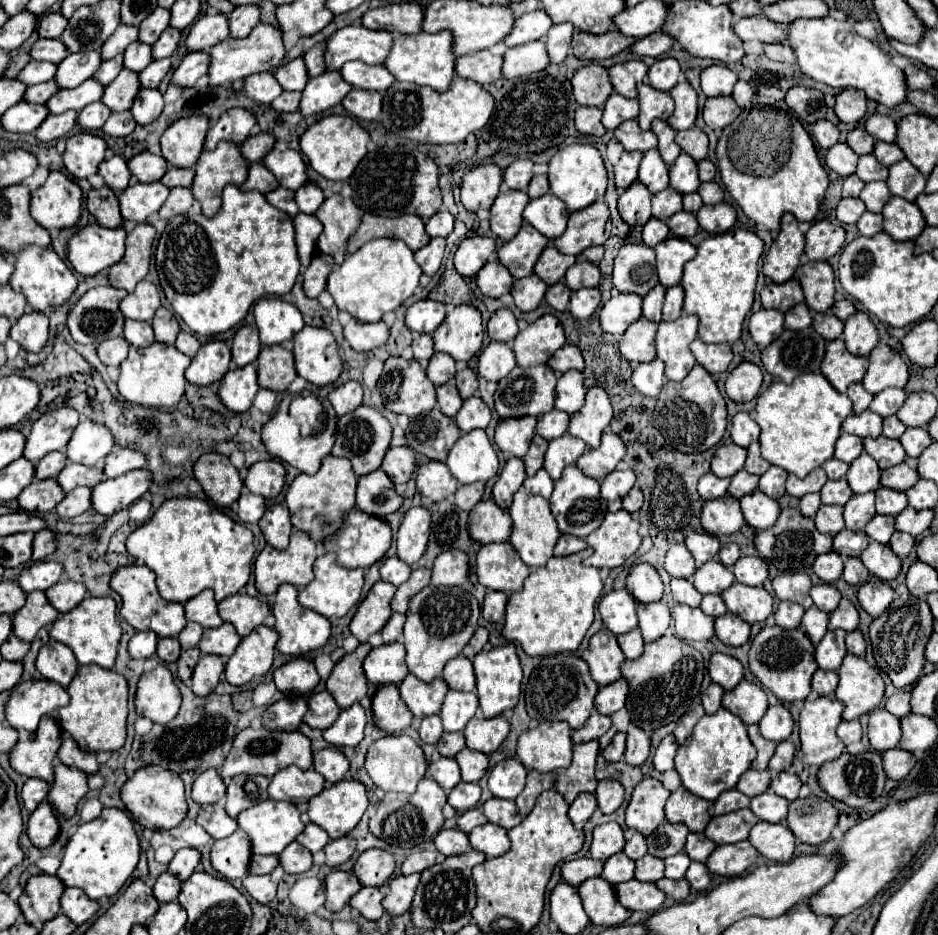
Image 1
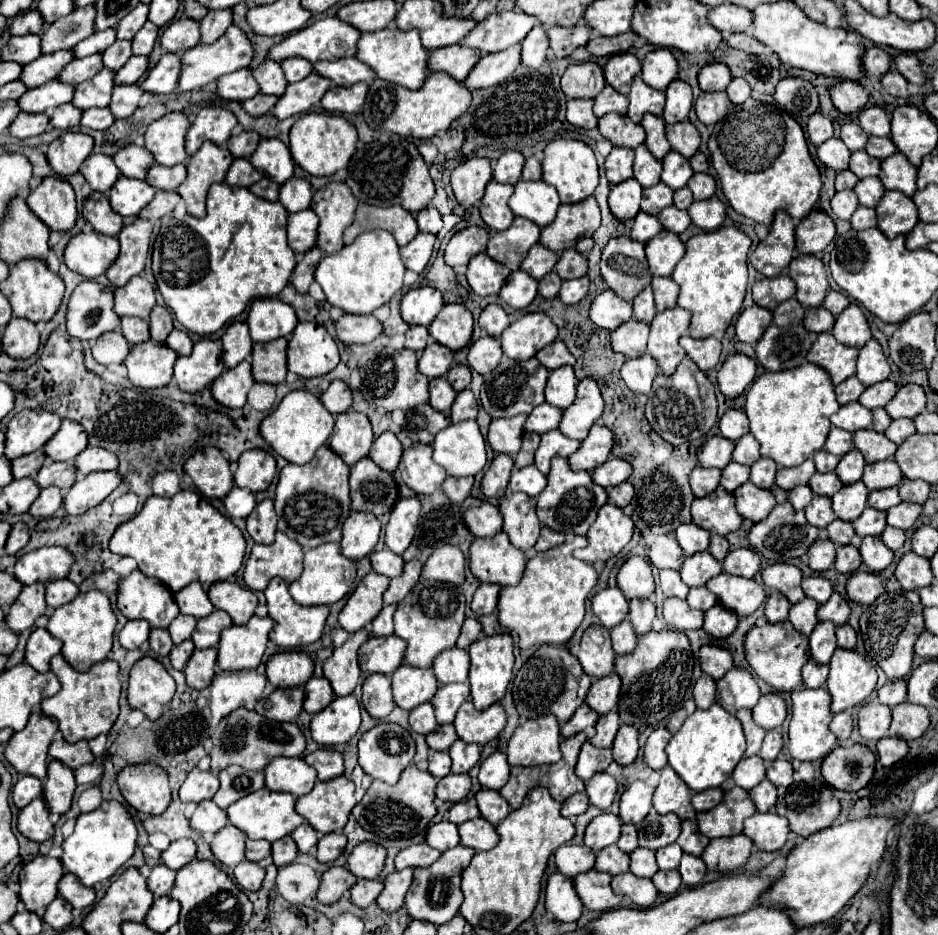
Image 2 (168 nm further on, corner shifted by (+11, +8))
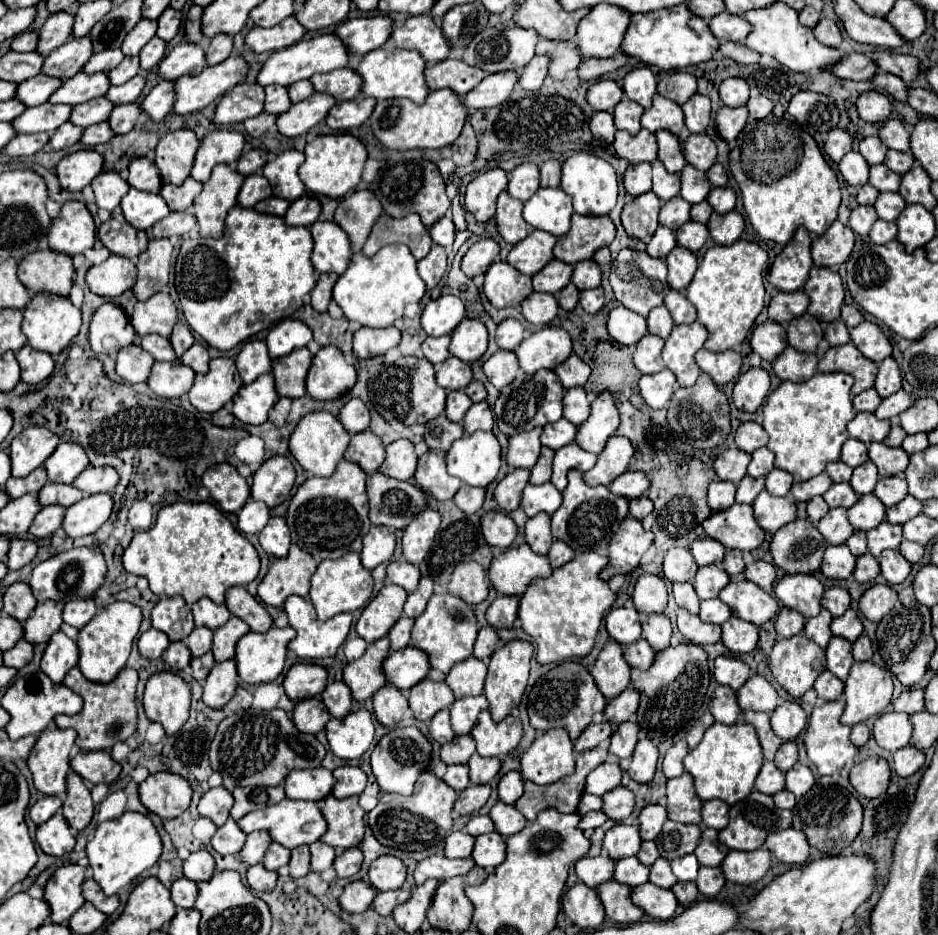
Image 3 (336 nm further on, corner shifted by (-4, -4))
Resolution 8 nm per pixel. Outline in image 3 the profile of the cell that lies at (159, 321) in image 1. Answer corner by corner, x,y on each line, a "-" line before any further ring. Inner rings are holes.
177,322
175,324
175,328
173,328
173,334
171,334
171,344
173,344
173,350
175,350
175,354
177,356
183,356
183,352
185,350
189,350
191,346
193,346
193,342
195,342
195,338
193,338
193,334
191,334
191,330
185,326
185,324
181,324
181,322

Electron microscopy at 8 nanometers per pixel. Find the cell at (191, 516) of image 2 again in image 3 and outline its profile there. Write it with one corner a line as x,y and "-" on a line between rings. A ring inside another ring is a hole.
175,502
159,510
157,522
151,530
133,536
129,548
123,554
123,566
129,574
149,580
149,588
159,598
181,596
187,604
209,596
215,604
223,604
225,590
231,586
247,586
259,574
259,556
253,544
235,530
229,518
211,502

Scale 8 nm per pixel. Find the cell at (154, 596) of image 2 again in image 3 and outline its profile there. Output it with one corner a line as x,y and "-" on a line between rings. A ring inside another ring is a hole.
179,596
159,600
157,606
153,608
151,620
153,620
153,626
157,630
165,632
171,642
185,640
191,634
191,630
195,628
193,616
191,616
191,606
187,606
187,602

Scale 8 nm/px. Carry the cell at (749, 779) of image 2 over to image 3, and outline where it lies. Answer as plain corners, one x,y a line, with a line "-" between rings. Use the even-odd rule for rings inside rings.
765,762
757,780
755,780
755,788
763,794
773,796
785,788
785,774
773,762

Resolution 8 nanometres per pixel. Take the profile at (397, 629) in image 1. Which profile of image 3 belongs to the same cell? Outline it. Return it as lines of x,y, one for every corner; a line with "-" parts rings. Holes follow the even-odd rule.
401,616
401,618
397,620
397,624
395,624
395,626
391,628
391,632
389,632
391,650
409,646
409,640
411,640
411,628
413,628
413,618

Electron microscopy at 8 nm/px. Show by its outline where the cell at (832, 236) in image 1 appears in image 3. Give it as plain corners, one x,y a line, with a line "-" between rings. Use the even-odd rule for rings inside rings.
839,220
829,226
829,230
815,238
811,244
813,264
815,266
839,266
843,264
855,246
855,232
841,224

